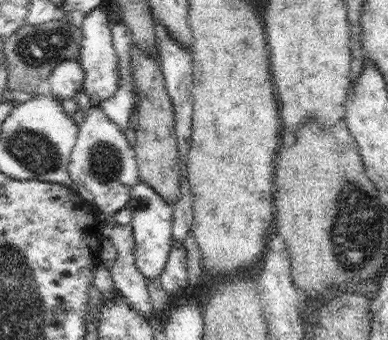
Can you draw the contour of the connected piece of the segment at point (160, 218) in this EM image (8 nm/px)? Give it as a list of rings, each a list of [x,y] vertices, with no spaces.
[[[139,180],[132,187],[125,207],[132,213],[131,226],[135,240],[134,261],[136,261],[136,267],[144,274],[146,282],[156,277],[160,278],[168,255],[170,255],[170,249],[172,249],[173,213],[171,206],[164,201],[164,197],[158,196],[152,186]]]

